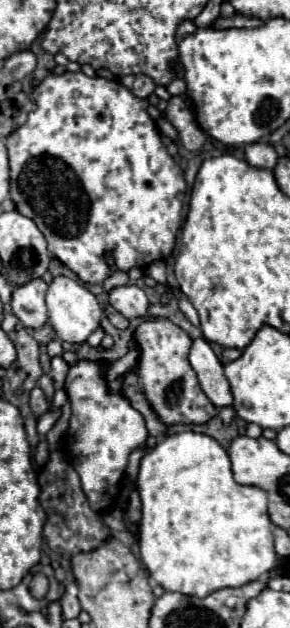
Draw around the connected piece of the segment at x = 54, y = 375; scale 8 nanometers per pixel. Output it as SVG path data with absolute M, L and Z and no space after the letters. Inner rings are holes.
M61 357L51 359L51 371L49 371L49 377L53 379L55 389L63 389L63 385L65 385L65 377L67 377L67 371L69 371L69 365L67 365Z

